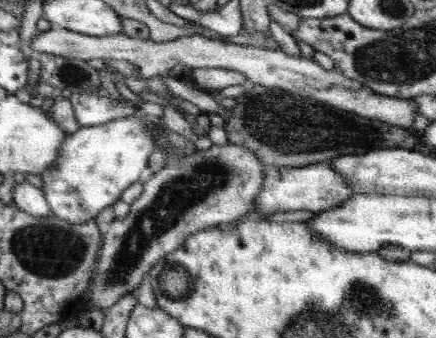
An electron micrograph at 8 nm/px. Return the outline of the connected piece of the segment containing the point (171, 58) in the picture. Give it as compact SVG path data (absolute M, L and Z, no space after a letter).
M52 25L49 30L39 33L31 39L31 49L38 53L47 53L67 58L85 61L93 59L125 60L139 67L143 76L149 78L159 73L167 73L178 64L191 68L210 69L225 68L236 70L246 76L247 84L262 84L263 86L282 87L287 91L298 91L303 95L313 96L315 99L340 107L345 111L353 111L370 119L383 120L400 127L411 127L413 118L417 114L417 105L412 99L389 97L363 86L350 76L335 69L326 70L319 63L307 58L295 57L281 50L255 48L255 46L241 46L227 40L209 39L203 35L183 36L169 42L155 42L151 39L141 40L131 38L125 33L95 36L81 34L66 28Z

